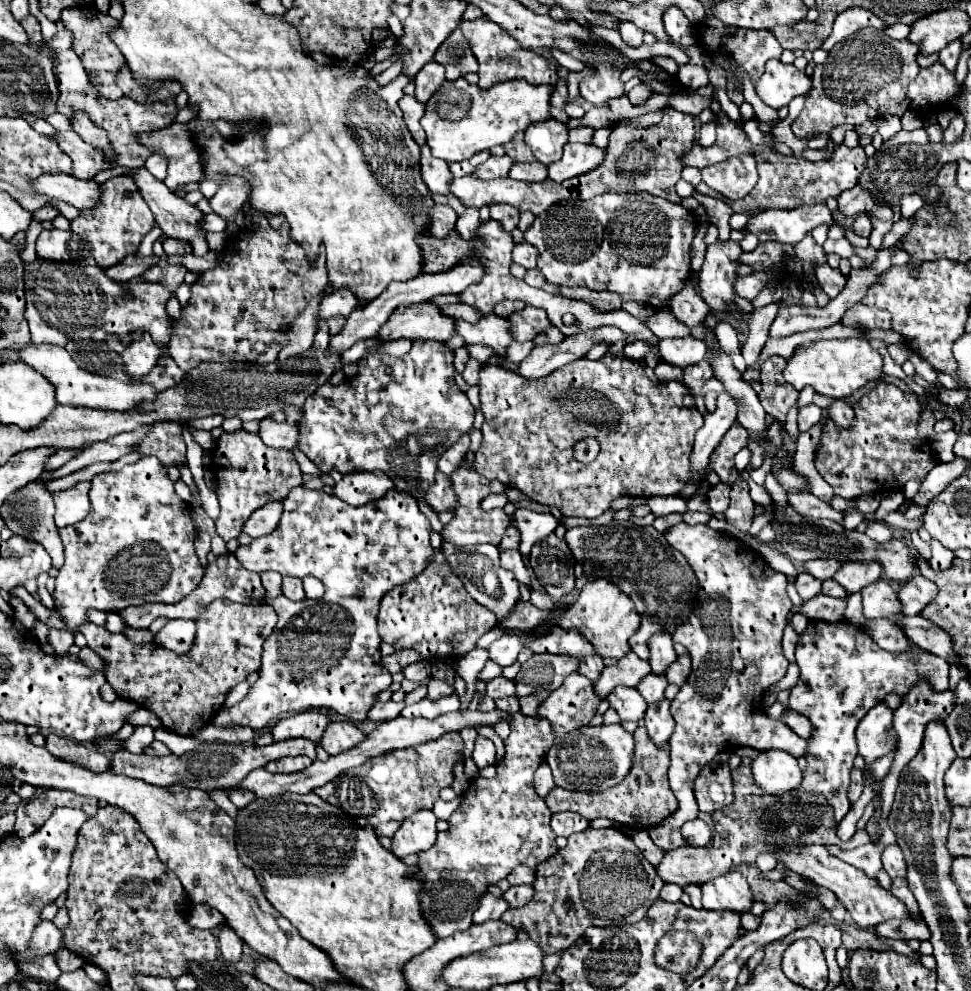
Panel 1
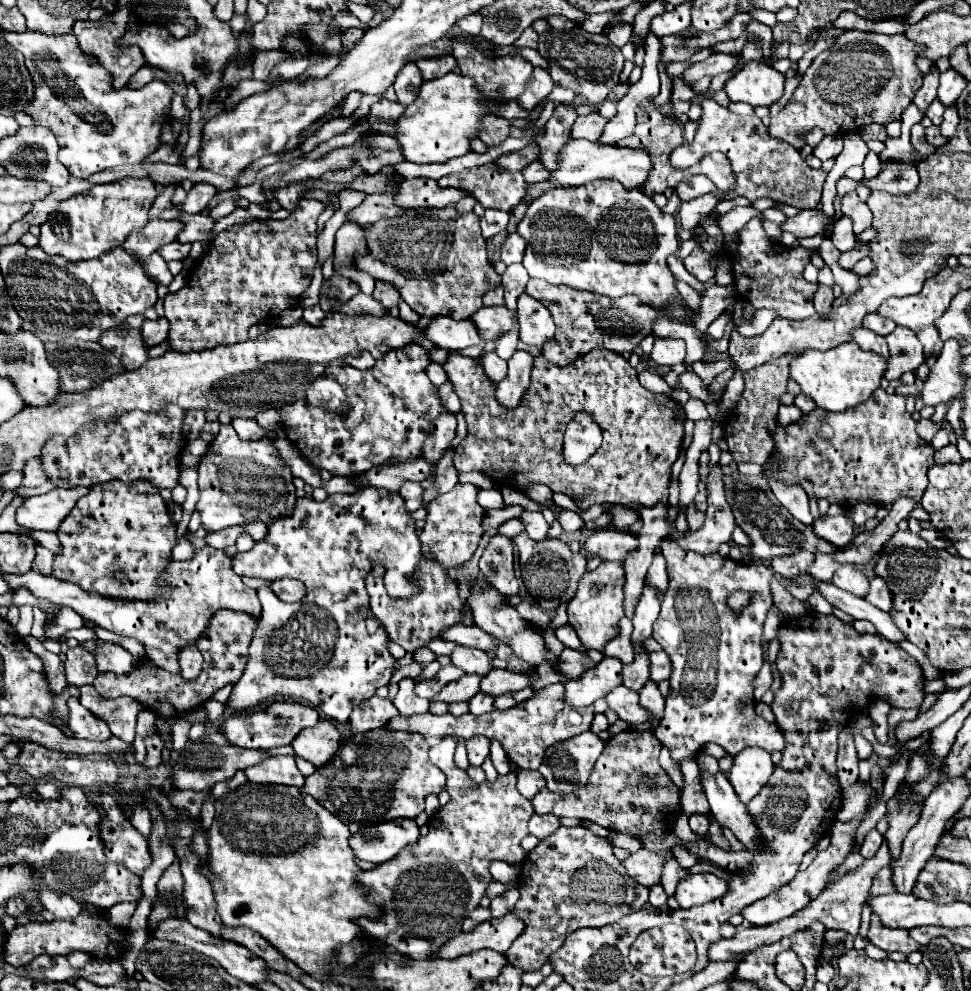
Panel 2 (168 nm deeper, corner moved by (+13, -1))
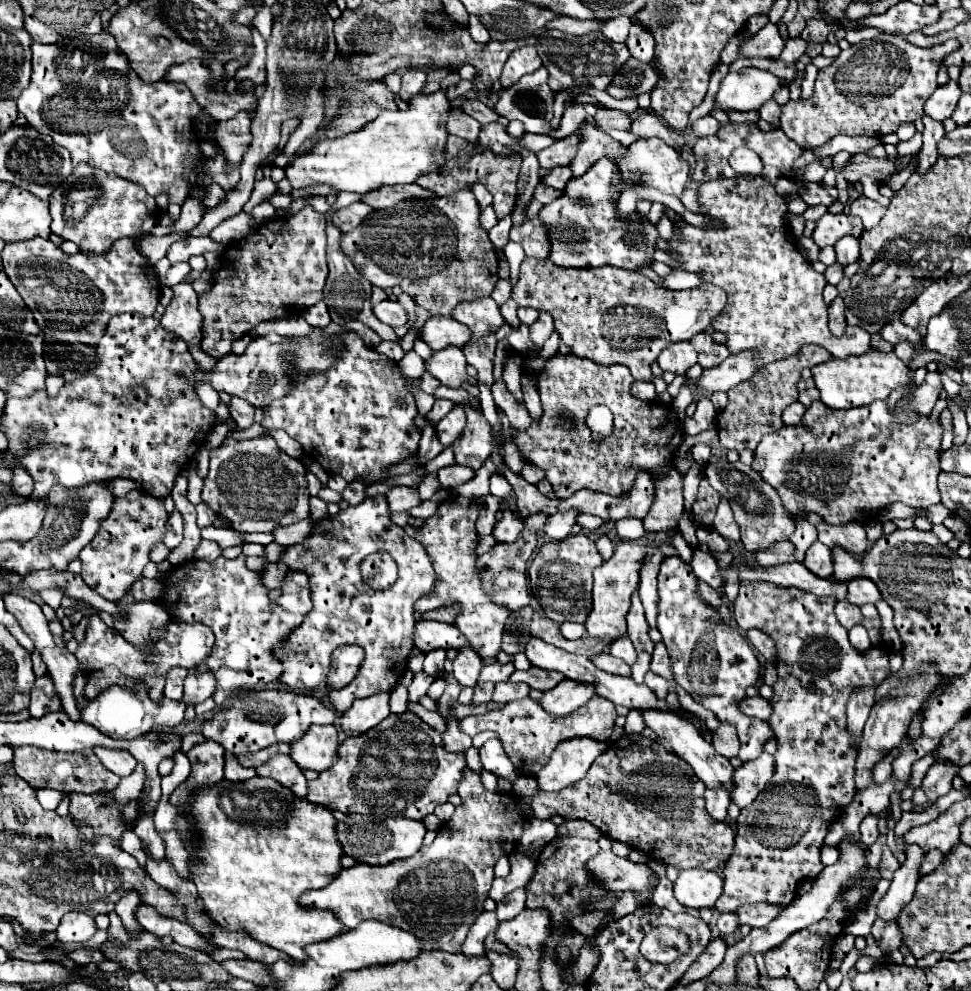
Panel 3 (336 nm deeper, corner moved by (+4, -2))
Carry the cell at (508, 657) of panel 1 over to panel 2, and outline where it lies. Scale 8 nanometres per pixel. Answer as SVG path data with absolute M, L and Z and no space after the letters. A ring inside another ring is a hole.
M455 648L455 652L451 654L451 662L465 670L467 674L479 674L479 676L485 676L493 670L491 662L493 658L489 658L489 654L481 648Z

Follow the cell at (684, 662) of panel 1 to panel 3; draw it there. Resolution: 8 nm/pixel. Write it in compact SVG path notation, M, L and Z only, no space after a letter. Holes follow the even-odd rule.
M656 643L654 645L654 653L652 653L652 663L650 663L650 669L664 677L664 679L672 679L672 669L670 669L670 657L668 657L668 651L662 643Z

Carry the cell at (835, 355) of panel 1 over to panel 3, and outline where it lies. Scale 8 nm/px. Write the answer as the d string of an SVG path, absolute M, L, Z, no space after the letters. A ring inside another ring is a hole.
M870 351L856 357L846 359L830 359L826 363L812 367L812 379L820 391L820 401L830 409L852 409L852 407L866 407L876 399L882 399L890 411L896 409L898 401L910 397L910 401L904 403L902 413L898 415L900 423L916 421L916 415L930 415L934 409L934 403L940 397L940 375L926 373L926 379L922 385L914 383L914 375L908 373L908 365L900 361L894 353L882 353L882 351Z

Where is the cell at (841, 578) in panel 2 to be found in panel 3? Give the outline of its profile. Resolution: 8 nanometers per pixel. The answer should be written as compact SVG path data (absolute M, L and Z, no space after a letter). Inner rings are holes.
M830 549L834 553L834 579L852 581L860 575L862 565L856 557L846 553L844 549Z

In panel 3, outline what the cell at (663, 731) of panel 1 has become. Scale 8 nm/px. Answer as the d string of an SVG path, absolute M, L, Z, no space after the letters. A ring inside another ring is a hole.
M648 671L646 677L644 677L644 683L656 693L658 699L664 699L666 697L666 693L668 693L668 681L664 677L658 677L656 673Z

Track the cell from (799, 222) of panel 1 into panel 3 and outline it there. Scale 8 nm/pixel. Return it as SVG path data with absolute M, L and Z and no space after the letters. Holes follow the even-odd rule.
M826 213L816 221L816 231L814 231L812 239L818 247L826 247L826 245L836 245L836 241L846 235L862 237L864 231L866 229L864 229L862 221L858 221L858 217L854 217L854 215Z

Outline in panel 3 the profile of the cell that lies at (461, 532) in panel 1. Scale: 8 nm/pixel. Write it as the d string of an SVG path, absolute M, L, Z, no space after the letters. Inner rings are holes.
M450 495L446 501L442 501L432 517L424 521L424 525L416 531L414 539L418 539L436 571L436 583L430 591L430 597L420 597L418 605L414 609L418 613L452 607L454 603L460 603L460 615L454 619L454 625L462 631L466 641L470 641L470 649L480 653L480 657L494 657L500 651L504 625L508 619L508 609L498 607L492 603L490 595L484 593L478 567L476 567L476 519L480 513L480 503L476 499L468 499L462 495Z

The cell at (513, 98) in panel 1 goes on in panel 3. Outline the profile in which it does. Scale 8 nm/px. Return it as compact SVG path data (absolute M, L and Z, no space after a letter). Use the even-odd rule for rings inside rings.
M442 89L432 95L418 93L418 97L410 99L406 111L382 111L376 121L360 131L318 141L312 149L286 165L286 179L292 189L328 185L336 191L354 191L362 195L384 185L414 183L422 173L438 171L440 163L446 159L442 149L448 137L444 127L448 113L450 103Z

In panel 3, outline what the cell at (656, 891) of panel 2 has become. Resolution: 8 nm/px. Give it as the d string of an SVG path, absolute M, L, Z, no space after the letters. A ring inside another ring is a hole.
M666 877L660 879L656 891L654 891L654 897L652 897L652 903L658 905L658 907L664 907L672 913L680 913L680 911L688 911L682 903L678 903L672 895L672 881L668 881Z

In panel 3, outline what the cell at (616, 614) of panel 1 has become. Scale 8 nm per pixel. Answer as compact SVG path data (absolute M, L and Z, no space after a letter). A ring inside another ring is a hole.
M622 541L616 545L614 555L604 561L598 569L594 569L594 591L592 591L592 613L586 619L586 629L594 637L624 637L626 635L626 613L630 609L630 597L638 589L640 577L638 571L642 567L642 557L646 557L646 549L638 543Z

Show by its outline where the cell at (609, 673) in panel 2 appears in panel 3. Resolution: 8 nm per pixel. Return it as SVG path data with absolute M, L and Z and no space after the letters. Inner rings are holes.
M564 679L554 689L546 691L538 703L542 705L542 709L546 709L546 713L566 715L566 713L572 713L578 707L582 707L594 695L596 693L594 693L592 685L580 685L576 681Z

